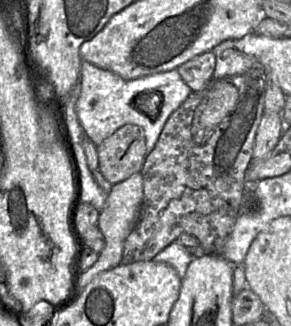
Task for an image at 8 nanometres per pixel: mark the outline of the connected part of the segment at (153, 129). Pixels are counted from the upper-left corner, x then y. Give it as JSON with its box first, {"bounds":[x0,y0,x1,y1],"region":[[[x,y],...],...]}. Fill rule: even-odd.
{"bounds":[75,60,192,155],"region":[[[85,60],[81,63],[80,87],[75,111],[86,136],[99,146],[122,126],[138,125],[144,130],[147,155],[155,148],[170,115],[192,92],[178,69],[126,80]]]}

